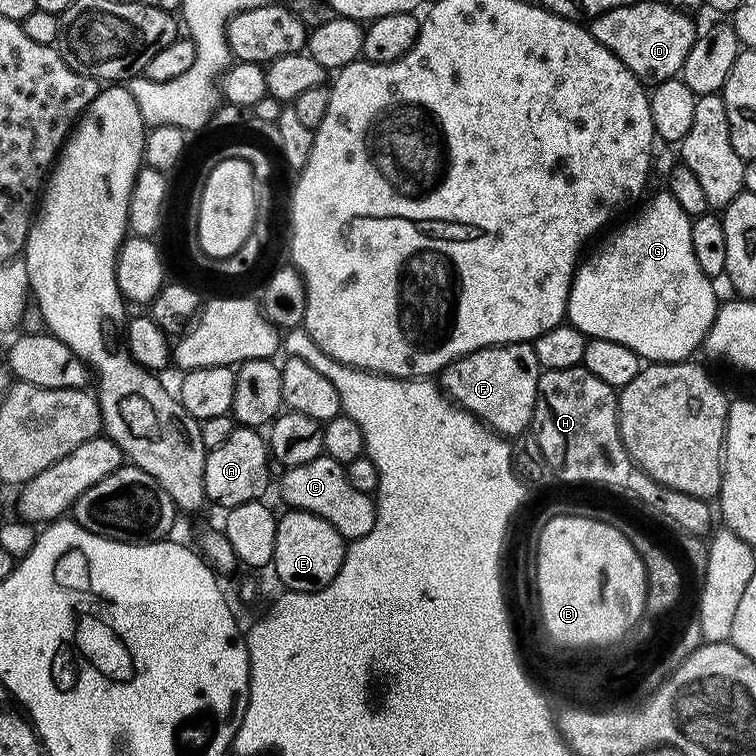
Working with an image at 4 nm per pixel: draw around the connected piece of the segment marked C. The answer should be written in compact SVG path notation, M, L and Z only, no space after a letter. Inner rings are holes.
M321 454L318 458L314 458L314 462L302 462L302 466L284 468L282 474L284 477L280 480L280 496L288 503L289 509L318 514L318 518L326 518L326 522L330 522L330 526L334 526L334 530L338 530L338 534L342 534L342 538L346 542L362 538L366 534L370 534L370 530L374 530L375 499L362 494L362 490L356 489L350 483L345 465L334 462L334 458Z

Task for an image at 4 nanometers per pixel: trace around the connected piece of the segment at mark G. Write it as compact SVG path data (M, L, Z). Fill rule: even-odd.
M667 190L650 196L643 201L644 209L629 224L622 225L609 240L602 241L583 257L572 277L566 320L589 338L630 346L641 361L674 364L695 357L696 348L698 352L716 317L718 299L712 289L713 281L698 266L698 258L694 258L694 246L690 242L692 220L686 210L678 206Z

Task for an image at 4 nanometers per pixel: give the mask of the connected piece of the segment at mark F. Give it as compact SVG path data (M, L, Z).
M531 343L495 344L450 362L439 372L438 383L453 404L459 404L493 432L505 438L520 438L532 422L541 371Z

